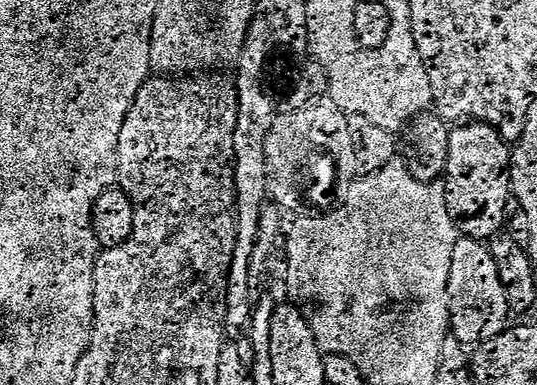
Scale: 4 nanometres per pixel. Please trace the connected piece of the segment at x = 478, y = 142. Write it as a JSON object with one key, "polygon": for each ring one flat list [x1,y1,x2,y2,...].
{"polygon":[[462,122,451,131,444,183,448,214,459,233,469,233,470,220,480,219,482,212,494,216,512,204,512,148,502,140,505,140,503,133,481,122]]}

